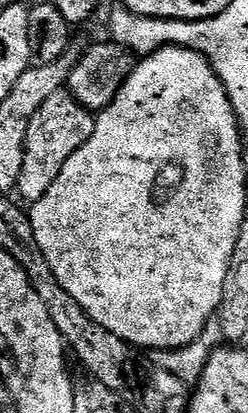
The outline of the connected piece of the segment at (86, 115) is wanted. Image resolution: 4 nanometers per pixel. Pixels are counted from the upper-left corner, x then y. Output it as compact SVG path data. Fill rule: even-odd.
M62 93L47 97L47 101L43 101L43 109L35 113L30 121L30 128L27 129L23 171L19 175L16 194L21 194L20 198L26 204L38 203L43 193L47 193L47 189L55 185L55 177L63 173L63 165L67 165L74 153L87 145L91 133L95 133L96 124L94 112L78 103L73 94Z

